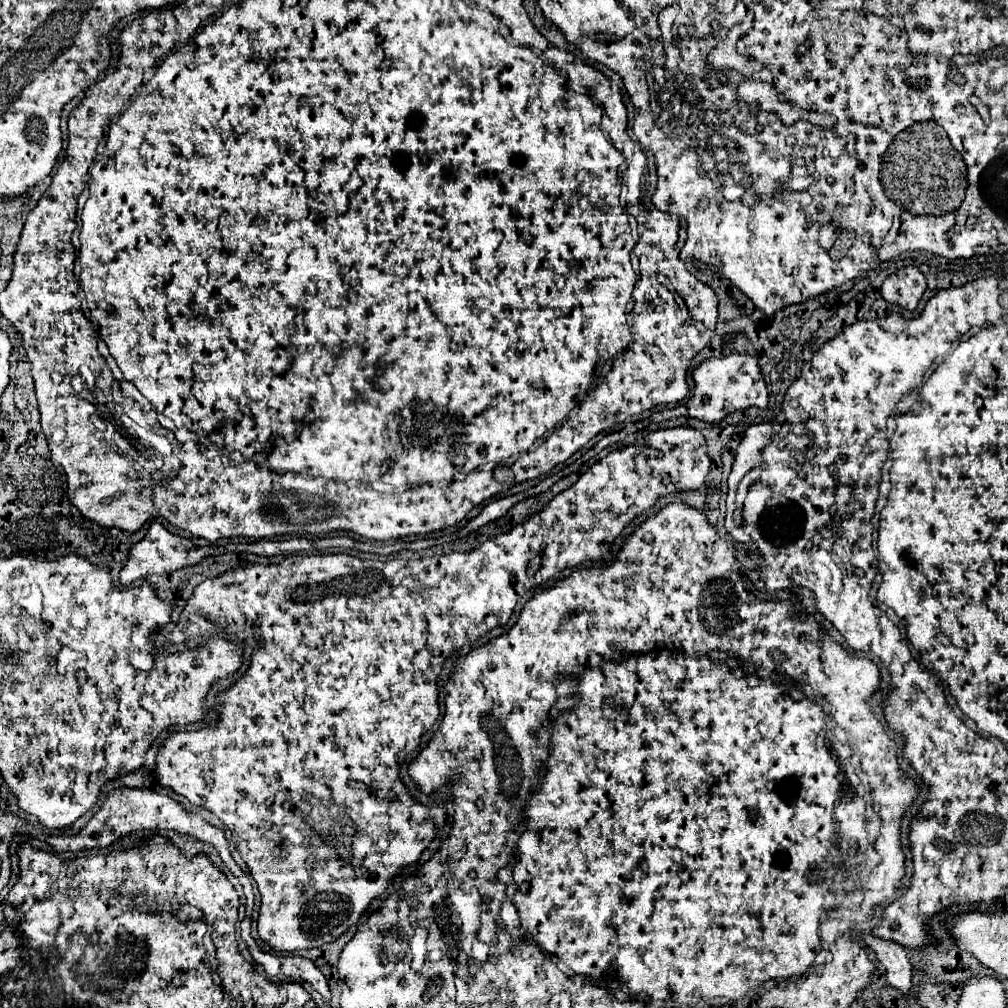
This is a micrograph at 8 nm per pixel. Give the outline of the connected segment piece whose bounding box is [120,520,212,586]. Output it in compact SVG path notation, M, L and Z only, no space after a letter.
M154 520L154 522L150 524L148 536L132 548L128 562L126 562L126 566L122 568L122 572L120 572L120 582L122 582L124 586L128 586L128 584L132 584L134 580L138 580L138 578L142 578L142 576L150 576L150 574L170 574L170 572L174 572L174 570L178 570L178 568L198 564L202 558L210 556L210 552L212 552L210 546L196 548L188 538L182 538L182 536L178 536L178 534L168 532L160 522Z

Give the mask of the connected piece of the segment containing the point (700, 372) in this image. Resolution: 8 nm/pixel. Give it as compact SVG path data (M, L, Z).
M728 354L722 358L704 360L698 368L694 368L692 380L694 380L692 398L686 404L680 404L672 412L674 416L690 416L704 420L708 424L716 424L736 410L744 410L750 406L758 408L768 406L768 390L764 378L760 374L756 358L750 354Z

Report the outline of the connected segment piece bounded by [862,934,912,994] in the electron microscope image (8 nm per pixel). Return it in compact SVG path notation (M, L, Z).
M864 934L862 940L870 950L876 952L876 958L884 964L888 986L896 988L902 994L908 992L912 988L912 964L906 956L906 948L872 934Z

